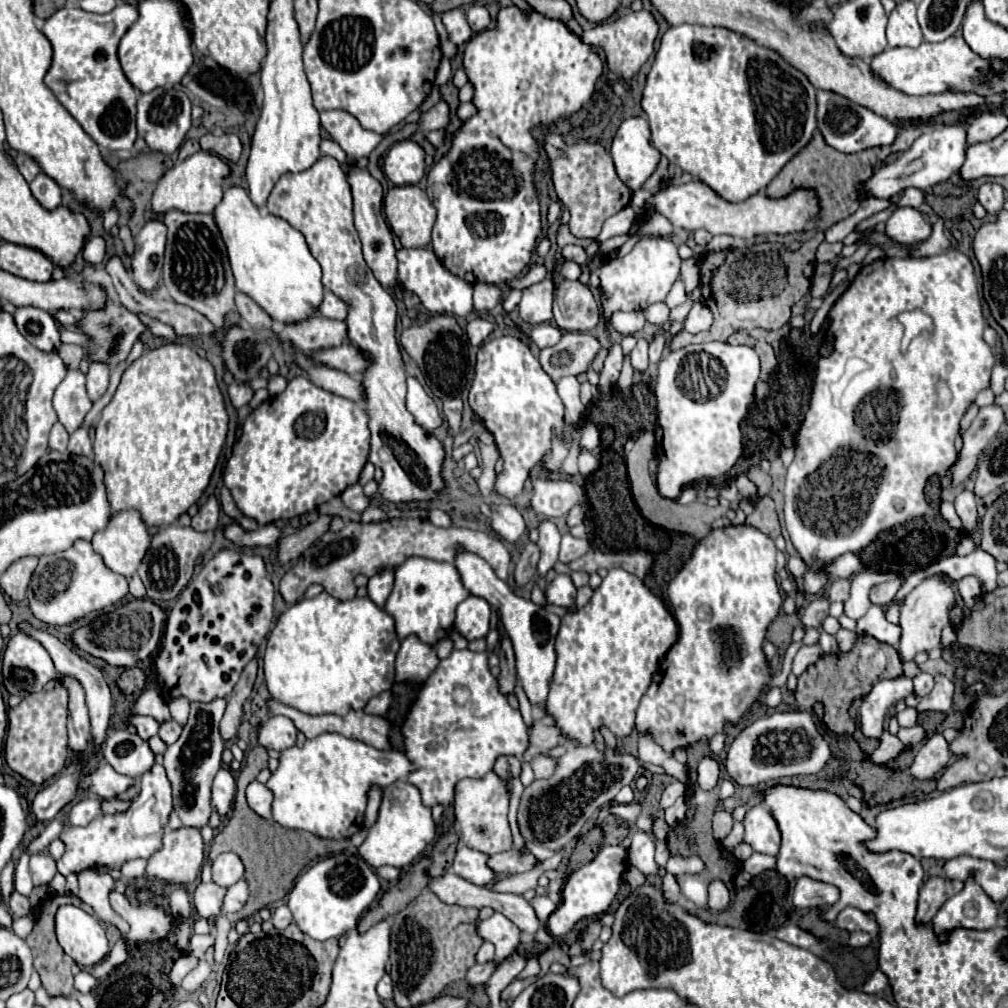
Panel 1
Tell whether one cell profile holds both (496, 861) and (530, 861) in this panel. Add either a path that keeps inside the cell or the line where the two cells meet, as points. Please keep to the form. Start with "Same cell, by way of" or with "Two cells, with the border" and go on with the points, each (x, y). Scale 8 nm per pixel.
Same cell, by way of (513, 861)

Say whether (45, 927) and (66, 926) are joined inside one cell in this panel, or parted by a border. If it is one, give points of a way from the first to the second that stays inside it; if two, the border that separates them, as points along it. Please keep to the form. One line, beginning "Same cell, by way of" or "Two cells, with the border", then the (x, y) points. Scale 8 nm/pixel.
Two cells, with the border (64, 902), (56, 912), (56, 936), (63, 951), (75, 961), (75, 967)

